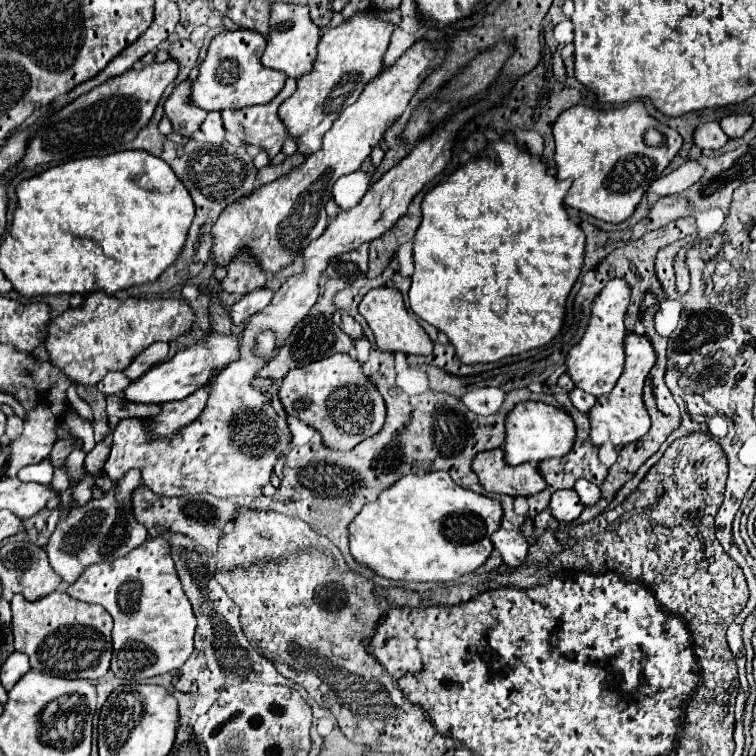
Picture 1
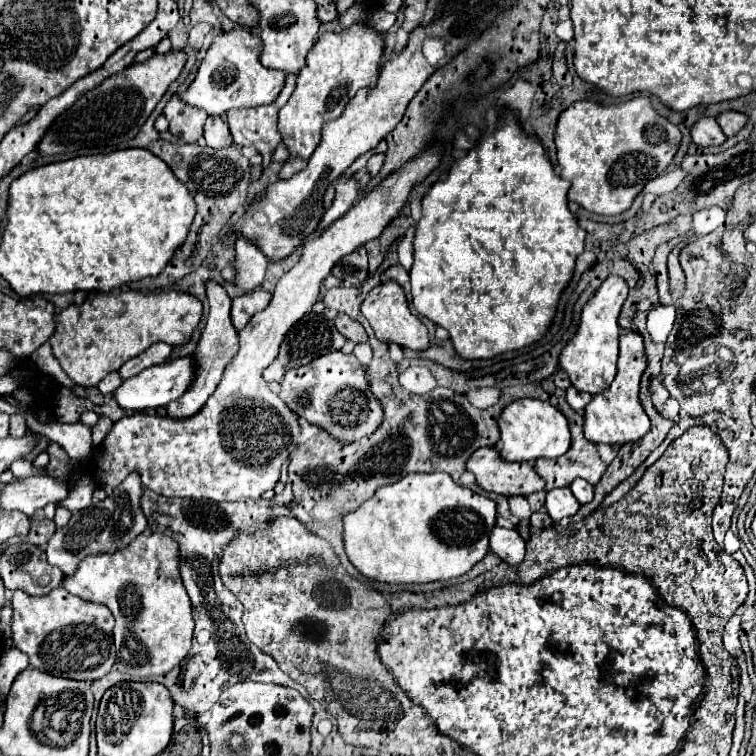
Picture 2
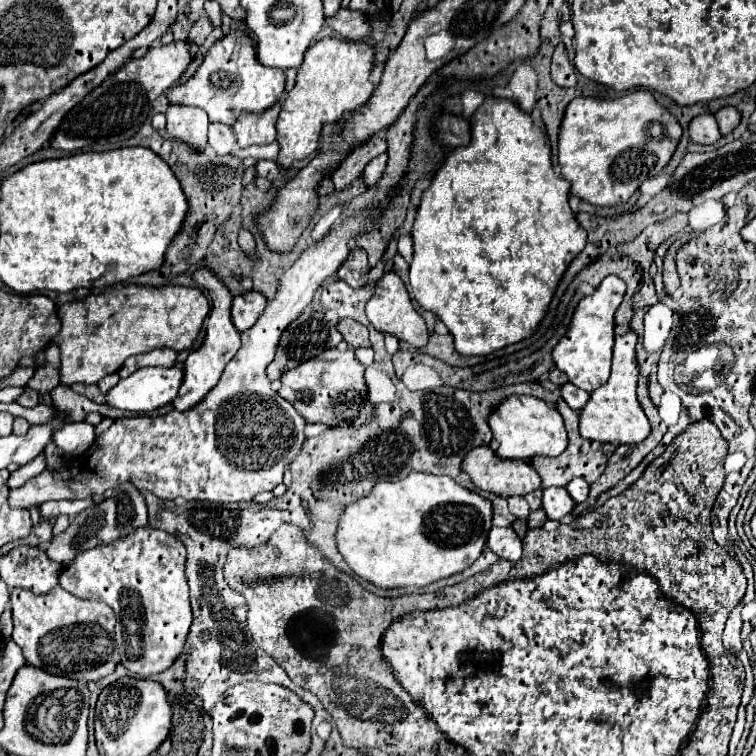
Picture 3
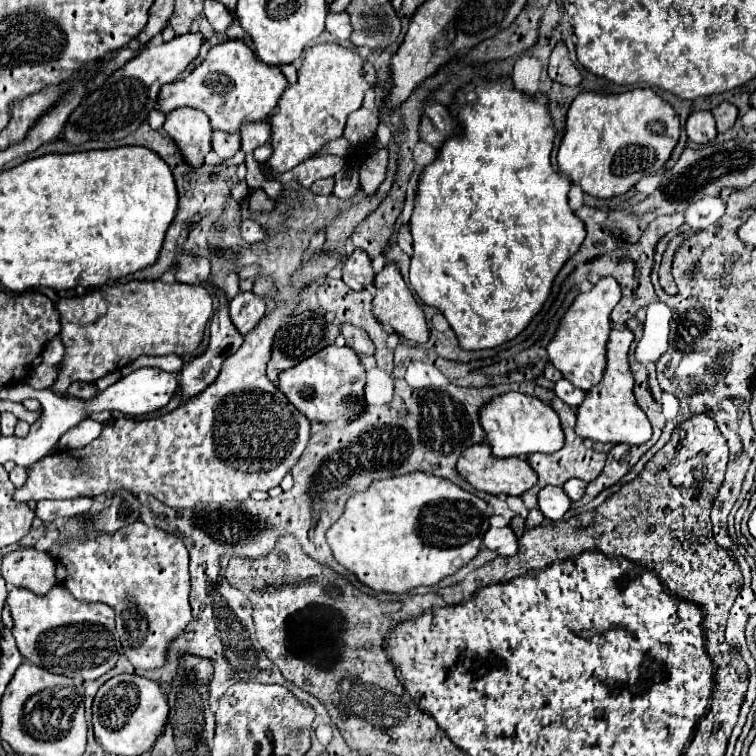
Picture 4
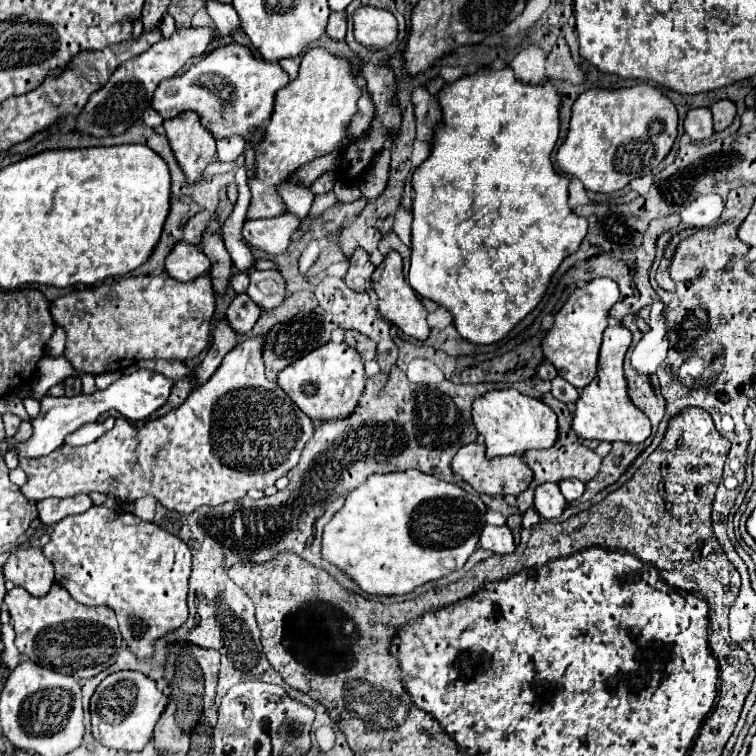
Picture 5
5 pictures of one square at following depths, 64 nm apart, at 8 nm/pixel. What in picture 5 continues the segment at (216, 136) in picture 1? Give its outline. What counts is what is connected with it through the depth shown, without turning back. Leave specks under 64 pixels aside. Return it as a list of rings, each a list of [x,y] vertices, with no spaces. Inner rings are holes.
[[[230,136],[224,140],[218,140],[218,160],[220,162],[234,162],[246,148],[246,140],[242,136]]]

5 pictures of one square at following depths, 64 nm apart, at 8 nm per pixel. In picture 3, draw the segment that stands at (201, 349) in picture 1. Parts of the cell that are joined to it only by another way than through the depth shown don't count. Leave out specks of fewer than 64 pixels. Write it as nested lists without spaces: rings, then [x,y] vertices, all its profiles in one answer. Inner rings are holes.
[[[182,366],[140,368],[106,392],[106,404],[134,414],[162,408],[178,396],[182,376]]]

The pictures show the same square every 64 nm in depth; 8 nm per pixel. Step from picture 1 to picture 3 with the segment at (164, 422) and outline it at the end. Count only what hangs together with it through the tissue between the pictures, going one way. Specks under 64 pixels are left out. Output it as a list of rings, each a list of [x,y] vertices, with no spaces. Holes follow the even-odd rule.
[[[204,266],[204,268],[198,268],[194,270],[192,274],[194,282],[200,284],[202,288],[208,288],[210,292],[210,298],[212,298],[212,310],[210,310],[210,316],[206,318],[206,338],[204,338],[204,344],[200,350],[192,352],[186,362],[184,362],[184,368],[186,368],[186,376],[182,380],[182,388],[180,388],[180,394],[174,398],[174,408],[176,410],[186,410],[186,408],[192,408],[194,404],[198,404],[208,392],[210,388],[214,388],[222,376],[222,370],[224,366],[234,358],[236,350],[240,348],[240,334],[236,330],[236,326],[232,324],[230,320],[230,306],[232,306],[232,294],[228,292],[228,288]]]

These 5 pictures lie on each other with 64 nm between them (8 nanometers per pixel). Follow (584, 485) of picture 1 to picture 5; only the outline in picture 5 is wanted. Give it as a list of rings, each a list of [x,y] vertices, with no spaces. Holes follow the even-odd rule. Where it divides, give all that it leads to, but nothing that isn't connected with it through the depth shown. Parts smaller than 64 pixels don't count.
[[[574,478],[560,480],[560,482],[558,482],[558,486],[560,486],[560,492],[564,494],[566,502],[574,502],[574,500],[578,500],[578,498],[582,496],[582,492],[584,492],[584,482],[574,480]]]

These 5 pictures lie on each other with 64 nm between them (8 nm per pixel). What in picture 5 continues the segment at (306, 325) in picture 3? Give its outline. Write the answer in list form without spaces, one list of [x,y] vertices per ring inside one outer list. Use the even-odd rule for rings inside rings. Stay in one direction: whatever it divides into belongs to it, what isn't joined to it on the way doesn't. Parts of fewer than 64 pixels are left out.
[[[300,312],[294,318],[290,318],[288,322],[278,322],[274,324],[264,340],[264,350],[262,350],[262,358],[264,358],[264,366],[266,366],[266,378],[268,380],[276,380],[278,372],[284,370],[288,364],[300,360],[302,356],[306,356],[308,352],[312,352],[314,348],[326,344],[330,340],[330,332],[336,326],[332,322],[326,322],[320,314],[316,312]]]

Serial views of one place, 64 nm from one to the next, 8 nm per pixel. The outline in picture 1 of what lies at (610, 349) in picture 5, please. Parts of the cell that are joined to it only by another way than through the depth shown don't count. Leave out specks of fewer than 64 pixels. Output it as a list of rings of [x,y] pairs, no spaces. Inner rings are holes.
[[[626,334],[624,356],[626,356],[624,372],[618,378],[618,384],[606,396],[598,396],[596,404],[588,412],[590,440],[594,446],[602,446],[604,442],[610,442],[616,448],[622,448],[630,442],[640,440],[650,430],[650,416],[648,416],[648,410],[642,402],[642,388],[644,388],[644,380],[646,380],[650,368],[656,362],[656,354],[654,354],[652,344],[648,342],[646,336]]]

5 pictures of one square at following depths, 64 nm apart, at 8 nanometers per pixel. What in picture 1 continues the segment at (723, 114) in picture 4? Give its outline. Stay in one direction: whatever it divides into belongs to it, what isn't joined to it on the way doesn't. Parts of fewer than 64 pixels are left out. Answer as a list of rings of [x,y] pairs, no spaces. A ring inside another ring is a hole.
[[[750,114],[726,116],[726,118],[720,120],[720,126],[722,126],[722,130],[726,132],[728,138],[738,138],[752,126],[752,116]]]

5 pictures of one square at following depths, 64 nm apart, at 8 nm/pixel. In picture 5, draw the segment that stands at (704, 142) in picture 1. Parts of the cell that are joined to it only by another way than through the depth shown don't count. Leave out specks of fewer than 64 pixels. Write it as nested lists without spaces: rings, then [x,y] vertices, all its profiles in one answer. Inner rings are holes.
[[[692,108],[684,118],[684,130],[692,140],[706,140],[714,134],[710,108]]]

